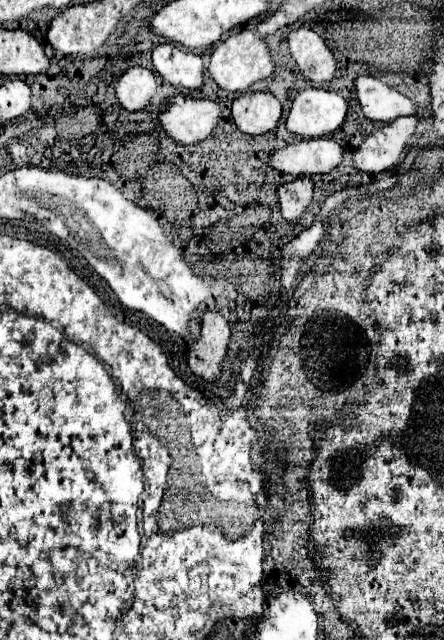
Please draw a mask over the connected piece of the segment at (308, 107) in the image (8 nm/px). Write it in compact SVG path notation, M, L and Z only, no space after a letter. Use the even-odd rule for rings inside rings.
M307 88L299 92L287 116L287 130L303 138L319 138L335 132L347 114L347 100L331 90Z

